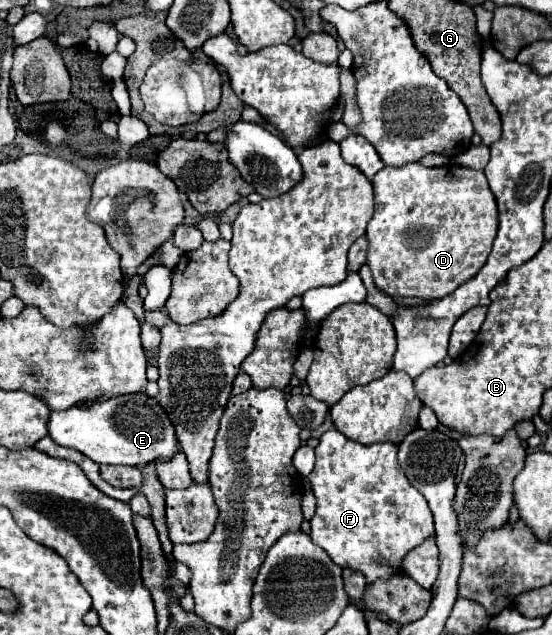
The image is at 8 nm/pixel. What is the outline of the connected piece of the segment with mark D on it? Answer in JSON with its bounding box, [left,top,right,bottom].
[367,164,497,300]

